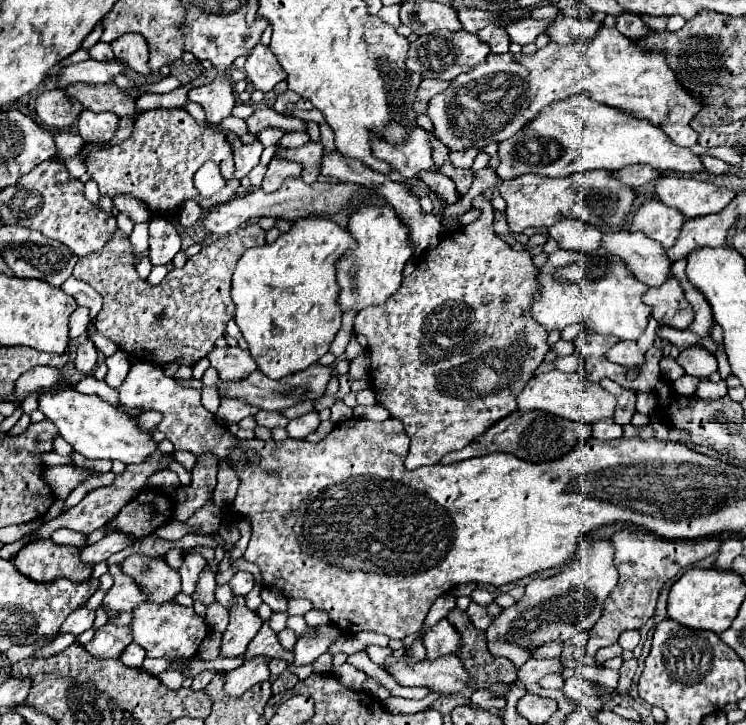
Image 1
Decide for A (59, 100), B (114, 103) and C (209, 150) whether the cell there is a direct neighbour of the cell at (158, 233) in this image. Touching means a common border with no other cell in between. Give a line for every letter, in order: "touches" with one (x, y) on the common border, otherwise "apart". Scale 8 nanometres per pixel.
A: apart
B: apart
C: touches (160, 214)

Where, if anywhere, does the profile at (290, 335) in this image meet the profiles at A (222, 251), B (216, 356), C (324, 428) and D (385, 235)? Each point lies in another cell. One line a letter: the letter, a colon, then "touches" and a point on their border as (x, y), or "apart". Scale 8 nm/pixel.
A: touches (232, 276)
B: touches (252, 358)
C: apart
D: touches (335, 268)

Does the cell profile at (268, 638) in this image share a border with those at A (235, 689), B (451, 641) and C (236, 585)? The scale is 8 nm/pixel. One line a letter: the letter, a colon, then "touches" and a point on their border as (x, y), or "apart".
A: touches (259, 654)
B: apart
C: apart

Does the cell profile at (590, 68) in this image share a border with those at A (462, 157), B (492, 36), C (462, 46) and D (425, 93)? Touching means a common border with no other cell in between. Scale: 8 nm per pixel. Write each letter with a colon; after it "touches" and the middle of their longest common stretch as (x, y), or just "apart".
A: touches (466, 148)
B: touches (497, 53)
C: touches (470, 69)
D: touches (435, 95)

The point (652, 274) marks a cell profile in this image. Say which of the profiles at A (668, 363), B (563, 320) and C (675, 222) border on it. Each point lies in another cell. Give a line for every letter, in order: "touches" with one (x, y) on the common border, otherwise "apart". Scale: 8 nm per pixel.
A: apart
B: touches (625, 266)
C: touches (648, 237)

